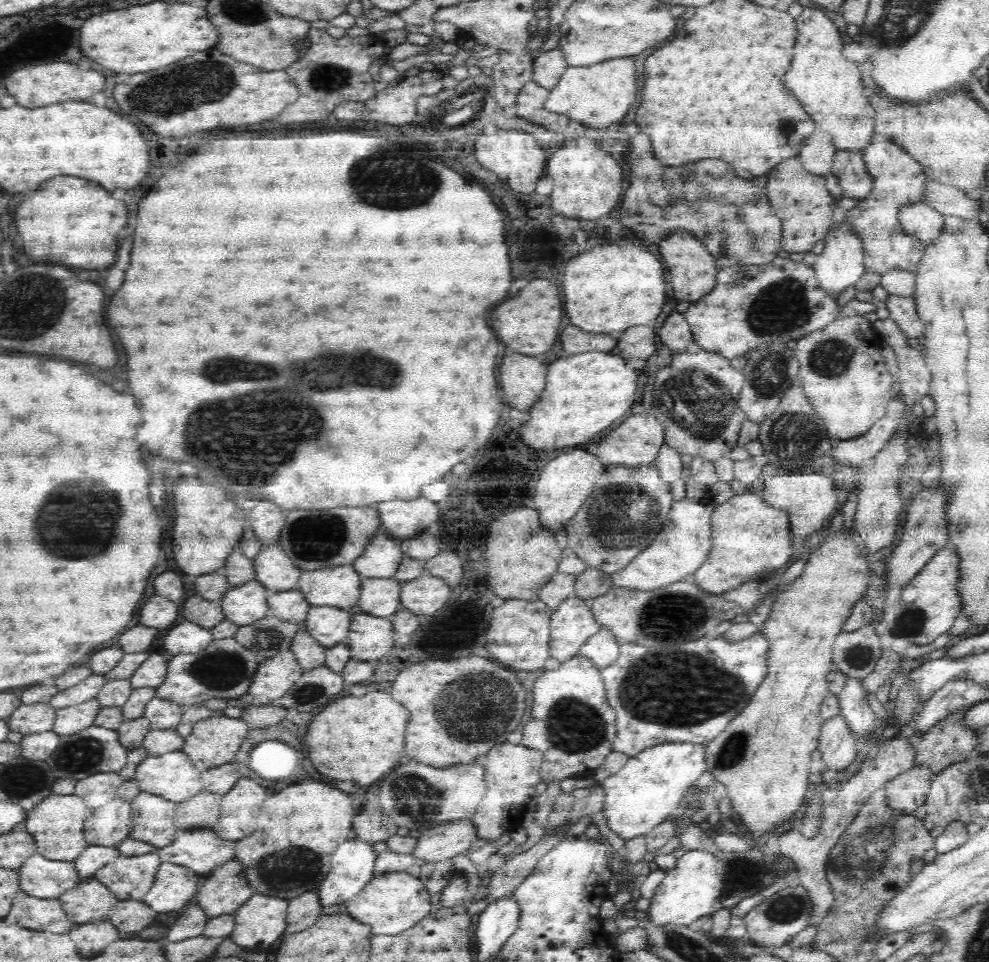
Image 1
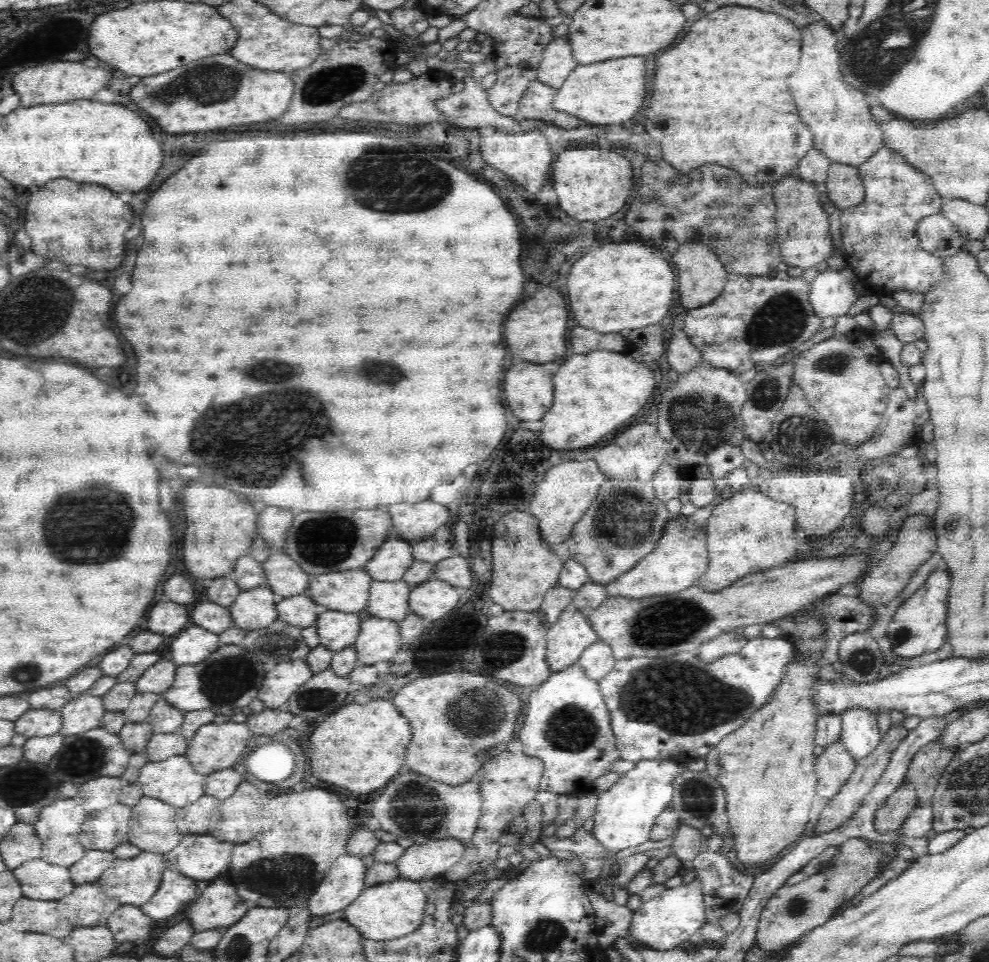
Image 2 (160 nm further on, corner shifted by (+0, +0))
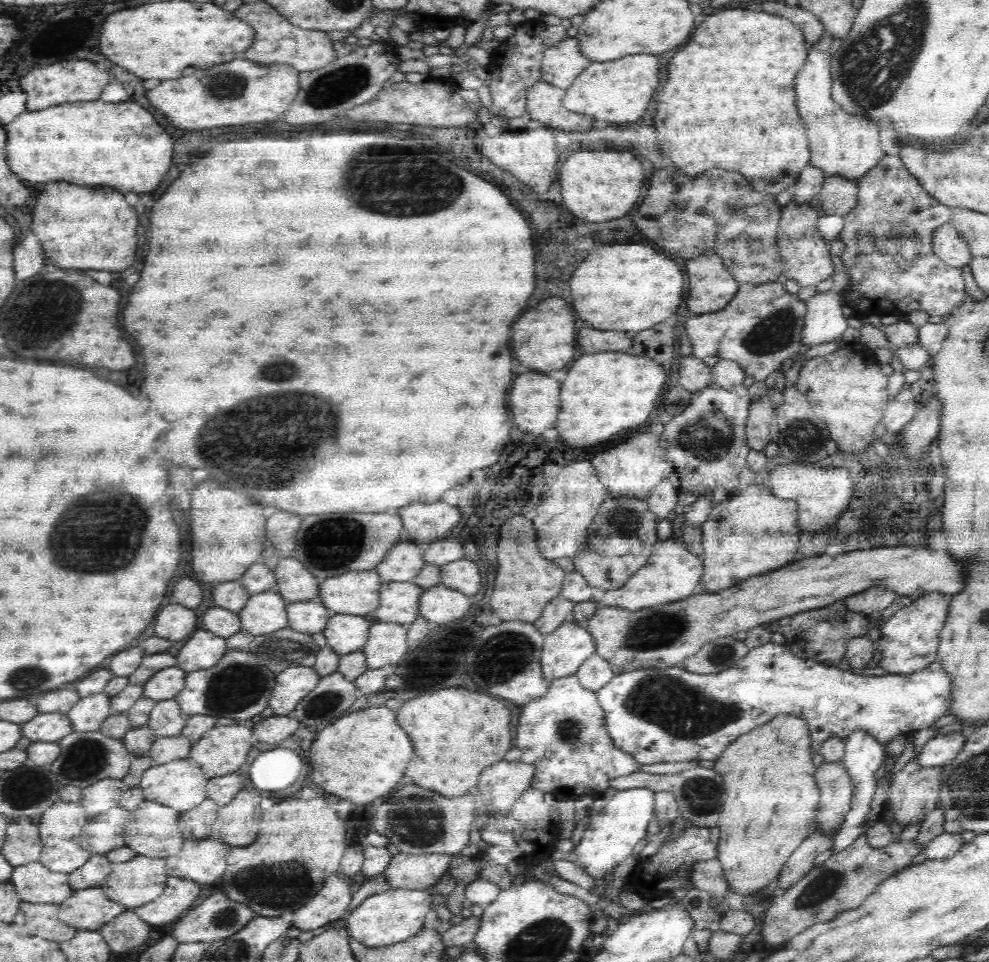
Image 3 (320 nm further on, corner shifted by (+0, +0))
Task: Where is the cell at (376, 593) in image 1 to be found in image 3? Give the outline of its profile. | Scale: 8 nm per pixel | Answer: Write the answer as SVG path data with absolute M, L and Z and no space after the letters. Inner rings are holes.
M412 581L381 583L372 614L380 621L410 624L419 616L417 600L422 592Z

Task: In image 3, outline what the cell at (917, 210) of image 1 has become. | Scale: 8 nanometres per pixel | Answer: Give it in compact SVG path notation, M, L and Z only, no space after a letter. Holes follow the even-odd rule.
M949 222L938 224L932 234L932 251L948 265L963 268L970 264L972 256L968 243L956 232Z

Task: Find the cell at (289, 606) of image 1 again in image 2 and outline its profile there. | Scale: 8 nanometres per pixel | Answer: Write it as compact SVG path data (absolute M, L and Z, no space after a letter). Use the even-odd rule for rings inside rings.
M303 593L277 598L275 609L278 619L302 629L313 625L316 616L327 607L316 604L308 594Z

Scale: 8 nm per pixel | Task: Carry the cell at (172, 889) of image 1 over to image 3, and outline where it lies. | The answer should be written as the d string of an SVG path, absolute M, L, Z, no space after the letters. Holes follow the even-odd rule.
M169 875L161 896L139 907L135 912L140 919L153 926L176 921L179 916L188 912L195 900L199 899L200 886L202 884L195 881Z

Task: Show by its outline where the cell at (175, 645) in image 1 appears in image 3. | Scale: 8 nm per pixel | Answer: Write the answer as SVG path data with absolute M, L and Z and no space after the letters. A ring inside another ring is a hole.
M196 629L183 648L174 656L175 665L184 672L210 668L227 650L226 641L206 629Z

